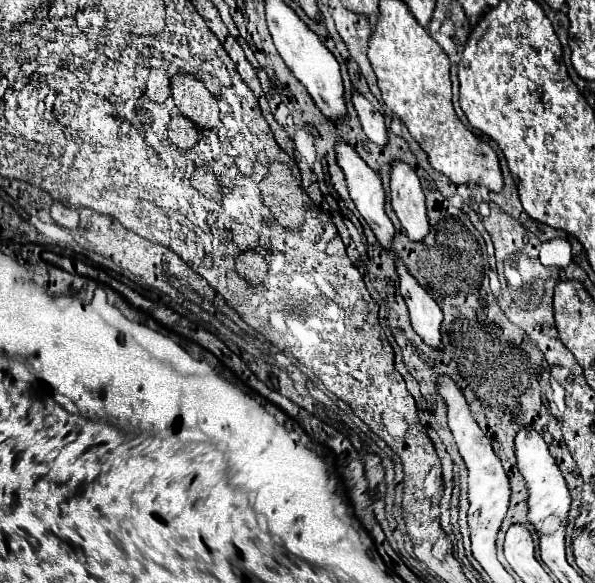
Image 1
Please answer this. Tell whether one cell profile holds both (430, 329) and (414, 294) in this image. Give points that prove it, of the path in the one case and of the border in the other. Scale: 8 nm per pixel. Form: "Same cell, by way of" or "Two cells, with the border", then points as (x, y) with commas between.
Same cell, by way of (420, 312)

